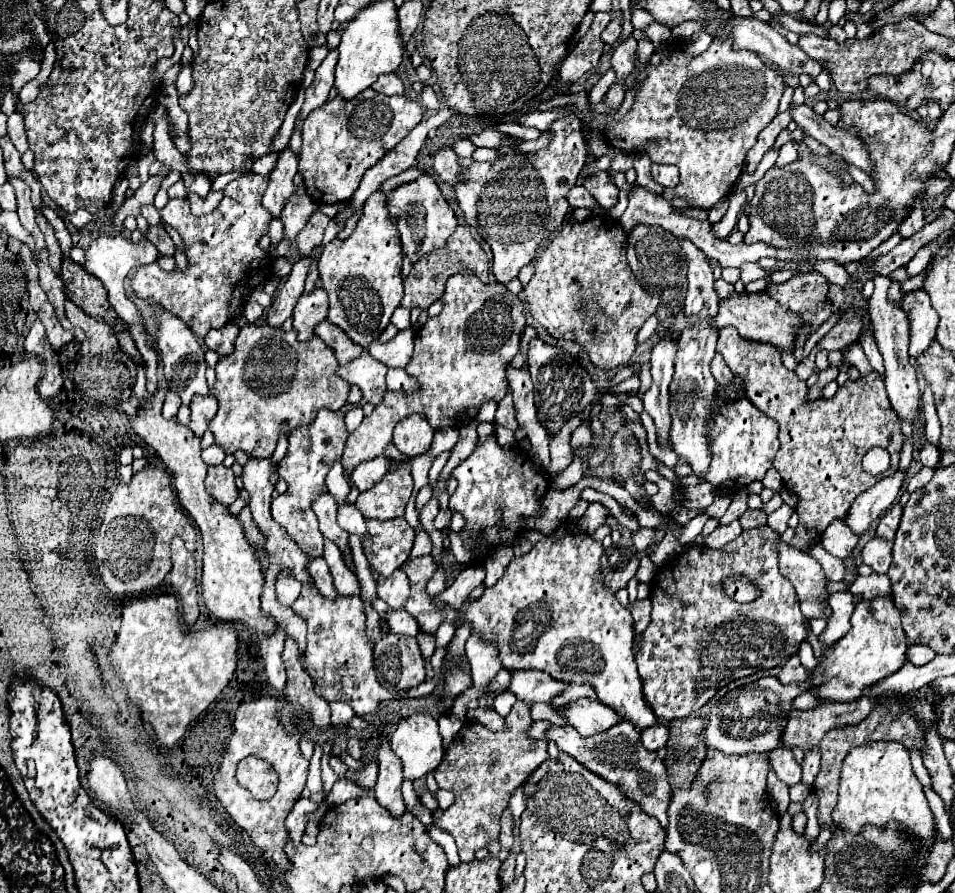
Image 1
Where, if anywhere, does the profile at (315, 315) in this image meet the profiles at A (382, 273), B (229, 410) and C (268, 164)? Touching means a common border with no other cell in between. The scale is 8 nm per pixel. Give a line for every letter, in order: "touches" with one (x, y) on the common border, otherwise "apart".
A: touches (327, 299)
B: touches (302, 340)
C: apart

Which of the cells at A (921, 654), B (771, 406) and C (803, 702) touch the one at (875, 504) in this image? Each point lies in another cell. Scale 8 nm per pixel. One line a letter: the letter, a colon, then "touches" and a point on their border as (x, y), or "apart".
A: apart
B: touches (860, 494)
C: apart

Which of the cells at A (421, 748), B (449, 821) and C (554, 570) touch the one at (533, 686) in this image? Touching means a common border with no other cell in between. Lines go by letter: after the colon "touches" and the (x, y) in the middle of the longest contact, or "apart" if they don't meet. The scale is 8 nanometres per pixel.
A: apart
B: touches (524, 701)
C: touches (544, 671)

